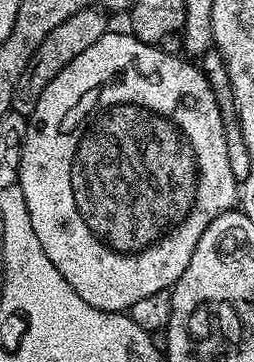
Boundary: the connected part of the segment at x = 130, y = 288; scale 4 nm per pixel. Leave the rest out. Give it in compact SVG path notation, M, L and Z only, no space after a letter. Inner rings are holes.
M115 29L108 30L107 34L93 41L89 49L73 57L73 61L69 61L69 65L65 65L65 69L61 69L49 85L45 85L27 121L18 185L21 193L25 193L25 205L29 205L33 233L37 233L41 249L45 249L45 257L57 265L57 273L61 273L61 277L73 285L73 293L77 293L77 297L93 309L127 313L141 297L174 287L181 273L185 273L185 265L189 265L189 257L193 257L193 249L197 249L201 233L209 229L218 215L232 210L237 203L237 182L229 165L224 108L199 65L183 57L178 59L163 49L153 43L143 43L130 33L122 35Z

